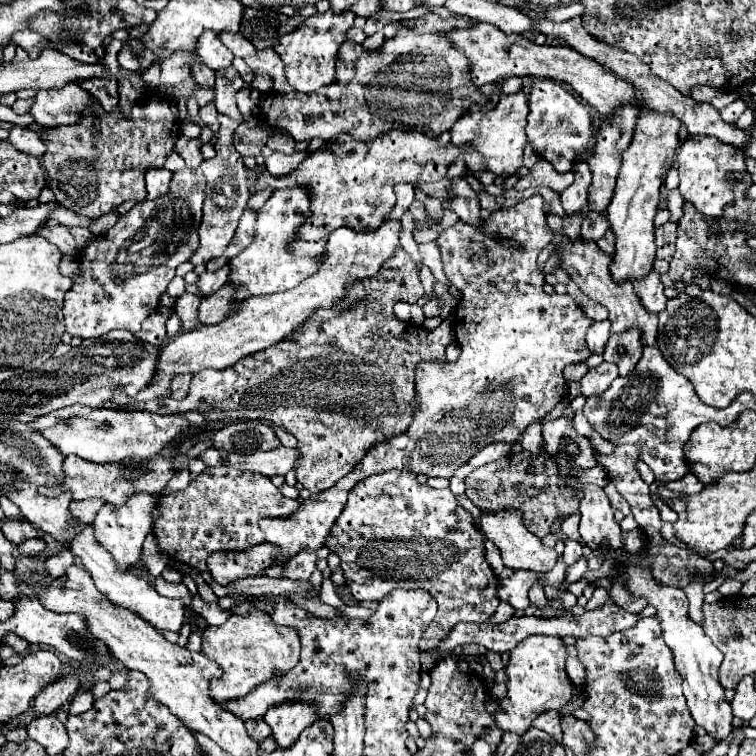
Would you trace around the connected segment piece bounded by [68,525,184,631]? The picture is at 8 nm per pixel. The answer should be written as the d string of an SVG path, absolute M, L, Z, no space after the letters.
M90 525L82 533L78 533L78 537L74 537L74 541L68 547L74 555L78 555L82 559L82 565L92 575L98 591L104 593L110 601L114 601L114 605L120 605L124 609L130 609L132 613L138 613L142 619L152 623L156 629L178 631L182 627L182 621L184 621L182 601L158 595L154 587L150 587L144 579L140 579L132 571L130 573L118 573L118 569L114 569L114 561L110 561L110 555L106 555L106 549L102 549L102 545L94 545L94 533L92 533Z

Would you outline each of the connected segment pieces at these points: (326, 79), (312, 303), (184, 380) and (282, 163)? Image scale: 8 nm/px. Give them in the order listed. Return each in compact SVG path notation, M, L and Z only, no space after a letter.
M316 13L308 19L304 19L294 31L286 33L282 41L274 47L280 59L284 61L286 67L286 77L288 83L298 89L298 91L316 91L324 85L330 85L334 81L334 63L340 45L346 41L346 33L352 27L352 15L350 13Z
M396 221L384 223L374 233L354 233L352 229L336 229L334 233L330 233L330 239L326 243L326 251L324 251L326 257L322 259L320 271L310 275L296 289L282 291L276 295L250 297L242 301L238 309L230 313L226 319L222 319L220 323L210 325L210 327L200 327L188 333L180 333L178 337L170 339L168 343L164 343L158 355L156 373L152 381L136 397L128 397L122 391L114 389L114 395L110 397L110 401L118 409L126 409L130 403L146 403L156 397L170 397L172 393L170 383L176 375L184 375L184 373L196 375L202 369L218 369L218 371L230 369L240 359L250 357L258 351L264 351L270 345L276 345L294 327L302 325L302 321L310 317L314 309L320 309L320 307L330 309L334 301L342 301L346 283L362 281L378 273L382 263L390 257L390 253L394 253L396 247L398 247L398 223Z
M178 377L178 381L174 381L174 399L184 399L188 395L188 385L190 385L192 377Z
M272 153L268 159L266 159L266 169L270 171L270 175L274 177L280 177L280 175L286 175L290 169L286 169L286 155L284 153Z

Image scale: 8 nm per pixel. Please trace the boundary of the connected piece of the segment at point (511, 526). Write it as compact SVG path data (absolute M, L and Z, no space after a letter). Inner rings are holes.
M518 509L482 511L478 527L498 547L504 565L510 567L510 569L526 569L526 571L534 571L534 573L548 573L558 559L554 549L544 547L542 541L524 527L524 519L522 519L522 513Z

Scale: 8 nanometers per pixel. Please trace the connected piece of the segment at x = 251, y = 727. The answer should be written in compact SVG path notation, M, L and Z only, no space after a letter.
M248 721L246 723L246 731L252 739L258 737L258 743L262 743L268 735L270 735L270 727L264 721Z

